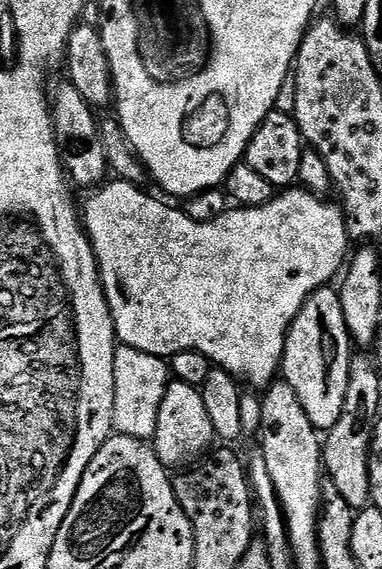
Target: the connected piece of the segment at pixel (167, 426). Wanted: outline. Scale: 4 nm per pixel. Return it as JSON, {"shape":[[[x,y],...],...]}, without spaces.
{"shape":[[[173,379],[158,410],[158,426],[154,437],[156,453],[165,468],[184,470],[195,465],[213,447],[211,444],[214,443],[214,437],[214,426],[211,425],[210,416],[206,412],[201,389],[188,385],[186,381]]]}

